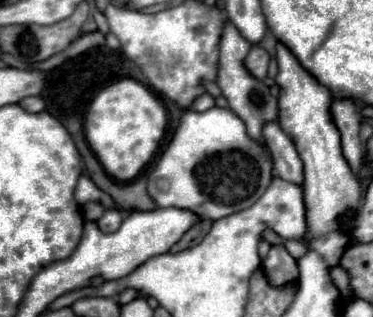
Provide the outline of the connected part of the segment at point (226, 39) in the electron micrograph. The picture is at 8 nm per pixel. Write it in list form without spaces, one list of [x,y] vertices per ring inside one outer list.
[[[226,23],[222,41],[220,41],[220,61],[218,61],[218,87],[222,89],[222,95],[228,99],[230,109],[244,121],[248,137],[256,139],[256,143],[264,145],[262,129],[268,121],[278,121],[278,99],[270,95],[270,87],[264,85],[260,79],[256,79],[246,67],[244,59],[250,51],[250,43],[236,31],[232,23]]]

